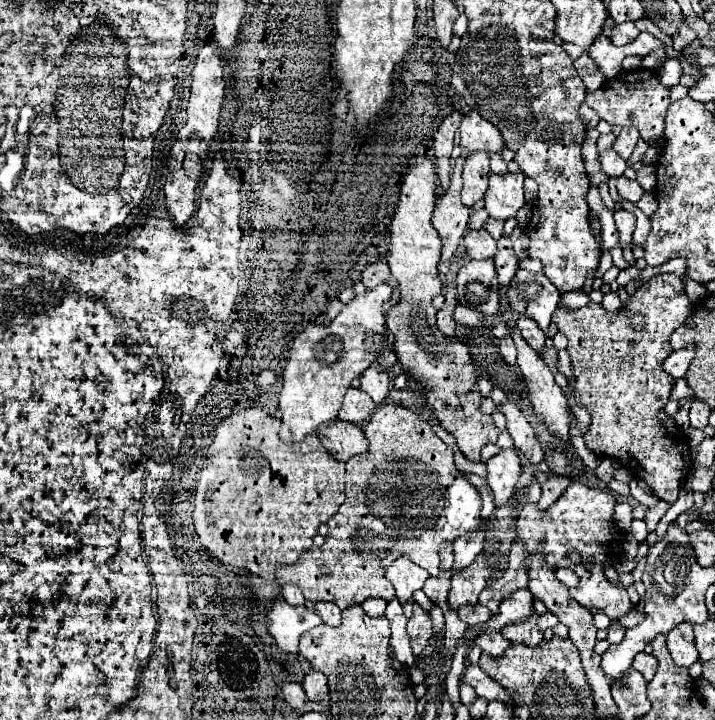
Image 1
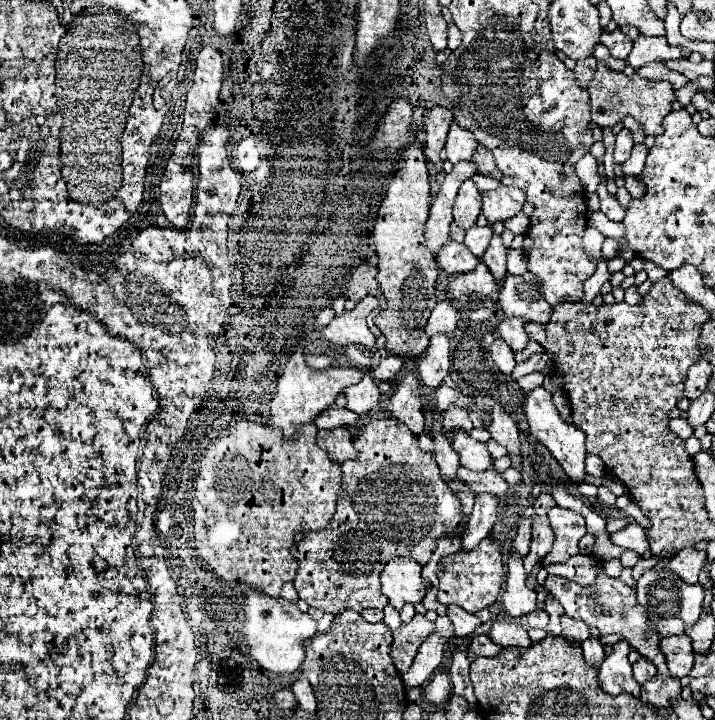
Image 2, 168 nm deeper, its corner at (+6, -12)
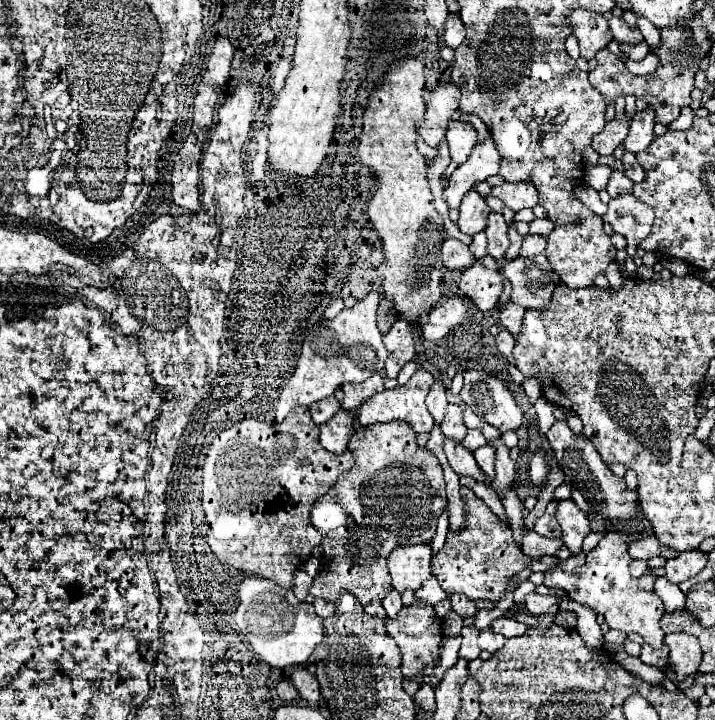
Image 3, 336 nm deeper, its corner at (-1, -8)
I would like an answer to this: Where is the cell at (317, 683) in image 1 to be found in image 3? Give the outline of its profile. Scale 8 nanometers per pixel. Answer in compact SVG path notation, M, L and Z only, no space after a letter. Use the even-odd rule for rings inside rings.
M298 668L290 674L290 680L294 682L294 686L298 688L298 692L304 700L308 700L310 704L318 702L320 686L318 686L318 680L316 680L314 674L310 674L306 668Z

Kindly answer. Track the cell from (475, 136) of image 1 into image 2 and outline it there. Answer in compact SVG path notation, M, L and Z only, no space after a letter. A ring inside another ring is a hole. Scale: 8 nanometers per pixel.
M453 122L449 136L447 136L447 144L445 144L447 160L451 164L457 164L459 160L473 160L477 148L479 148L477 138L469 130L465 130Z

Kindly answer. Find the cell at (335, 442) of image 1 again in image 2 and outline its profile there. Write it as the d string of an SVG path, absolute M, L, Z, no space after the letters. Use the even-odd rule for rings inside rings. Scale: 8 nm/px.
M347 428L319 430L317 432L317 446L321 450L325 450L333 462L339 462L339 464L357 456L357 450L353 448L353 438Z

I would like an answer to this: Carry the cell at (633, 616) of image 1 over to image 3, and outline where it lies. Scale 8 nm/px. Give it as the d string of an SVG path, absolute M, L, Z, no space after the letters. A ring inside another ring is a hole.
M606 532L598 546L588 552L586 564L580 570L568 574L556 566L544 574L544 586L562 588L574 602L584 604L592 608L596 614L604 616L606 624L612 630L622 630L624 634L636 632L644 638L646 644L660 646L664 644L664 632L660 628L664 606L654 592L642 590L638 586L638 580L630 576L632 560L634 558L628 554L628 542L624 542L618 532Z

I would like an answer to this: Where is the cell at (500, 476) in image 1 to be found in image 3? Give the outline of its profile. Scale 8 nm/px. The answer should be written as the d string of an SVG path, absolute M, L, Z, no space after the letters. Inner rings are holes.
M450 438L444 440L444 452L448 456L448 462L452 464L454 472L456 474L466 474L466 476L472 476L472 478L482 478L484 474L480 472L476 460L474 460L474 454L464 448L460 442L454 442Z

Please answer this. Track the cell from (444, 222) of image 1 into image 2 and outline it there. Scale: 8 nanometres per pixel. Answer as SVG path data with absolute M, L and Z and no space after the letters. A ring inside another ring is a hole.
M457 162L453 166L453 170L445 176L441 190L437 192L431 210L429 210L429 218L425 224L425 246L437 254L443 244L447 244L451 240L451 208L457 196L459 186L463 184L463 180L471 178L477 174L477 166L475 162Z

